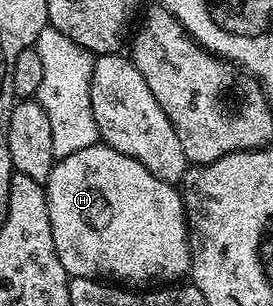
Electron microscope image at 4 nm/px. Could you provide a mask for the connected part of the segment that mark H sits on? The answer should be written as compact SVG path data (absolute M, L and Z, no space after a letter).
M103 144L82 148L82 152L74 152L53 165L46 193L50 199L54 248L69 276L111 280L116 284L156 282L161 278L161 283L176 284L191 271L192 249L188 247L188 224L179 189L173 183L159 180L132 157Z

